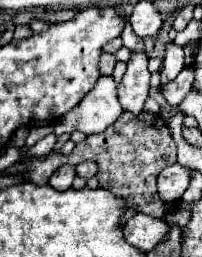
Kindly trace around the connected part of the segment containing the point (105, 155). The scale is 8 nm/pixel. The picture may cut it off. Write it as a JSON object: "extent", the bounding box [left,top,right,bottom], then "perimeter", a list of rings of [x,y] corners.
{"extent":[20,112,176,218],"perimeter":[[[124,112],[112,126],[106,128],[106,132],[92,134],[84,142],[80,142],[70,156],[48,154],[42,158],[32,158],[26,162],[26,168],[20,174],[26,182],[42,186],[48,184],[48,178],[54,170],[58,170],[58,166],[78,166],[86,160],[94,160],[98,164],[96,178],[100,182],[100,188],[124,196],[130,208],[136,208],[138,212],[148,214],[152,218],[162,218],[166,214],[166,206],[156,190],[156,178],[164,166],[172,166],[176,162],[176,142],[170,134],[170,128],[160,116],[148,112],[134,116],[130,112]]]}

